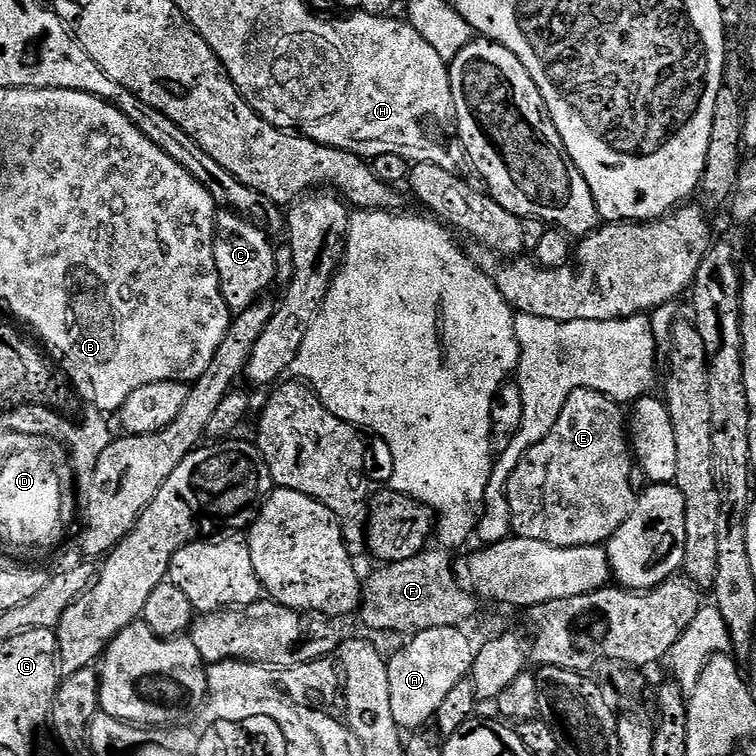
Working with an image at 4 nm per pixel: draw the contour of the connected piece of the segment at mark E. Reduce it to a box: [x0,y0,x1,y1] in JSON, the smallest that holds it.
[508,388,638,548]

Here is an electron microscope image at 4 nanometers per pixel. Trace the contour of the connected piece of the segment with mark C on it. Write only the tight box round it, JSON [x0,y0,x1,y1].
[214,210,276,313]

